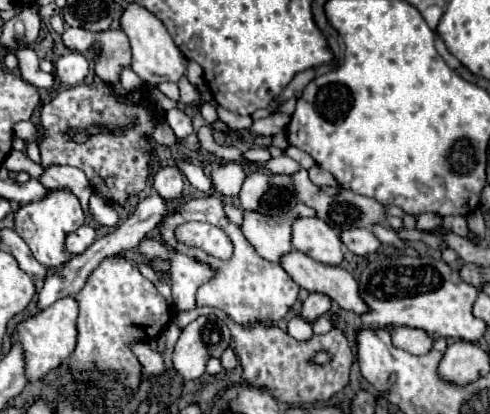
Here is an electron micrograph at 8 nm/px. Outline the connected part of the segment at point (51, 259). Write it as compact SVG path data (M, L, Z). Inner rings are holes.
M52 189L44 199L32 201L26 205L20 205L16 211L16 233L28 243L32 255L46 267L54 269L70 259L70 255L64 251L64 237L66 233L78 229L84 225L84 213L80 207L78 197L68 189Z

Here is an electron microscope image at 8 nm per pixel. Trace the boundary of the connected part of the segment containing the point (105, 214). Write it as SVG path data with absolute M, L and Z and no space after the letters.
M94 193L90 197L90 211L94 215L94 219L102 225L108 225L108 227L114 227L118 223L118 213L112 205L108 205L106 201L102 201L102 197L98 197L98 193Z

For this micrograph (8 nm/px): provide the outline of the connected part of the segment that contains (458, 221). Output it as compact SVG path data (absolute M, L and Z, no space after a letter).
M446 216L442 218L442 226L449 231L454 231L456 234L466 237L469 228L464 216Z

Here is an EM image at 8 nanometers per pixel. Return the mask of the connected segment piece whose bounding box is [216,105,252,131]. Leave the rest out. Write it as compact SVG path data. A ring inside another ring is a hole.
M220 105L216 107L216 111L218 111L218 117L220 117L228 127L232 127L232 129L236 129L236 131L250 129L250 125L252 125L252 117L242 117L242 115L232 113L232 111L228 111L228 109L220 107Z

